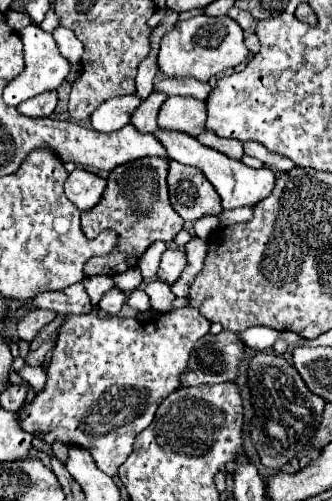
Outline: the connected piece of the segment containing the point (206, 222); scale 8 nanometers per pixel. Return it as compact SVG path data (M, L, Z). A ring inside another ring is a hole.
M202 217L202 219L196 221L194 225L196 225L196 227L192 229L192 233L194 233L196 237L200 237L200 239L208 239L210 233L218 227L218 217Z

